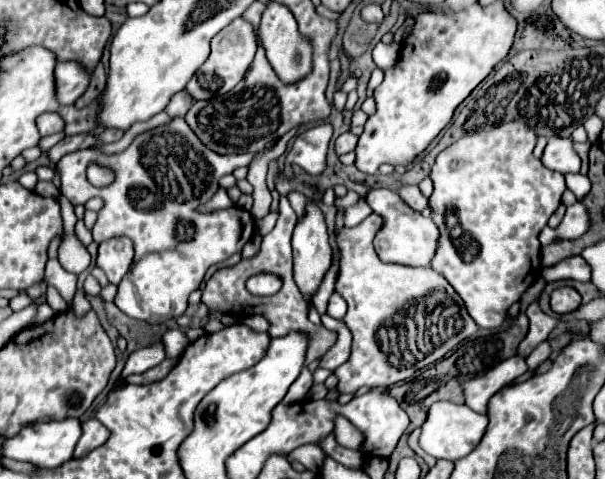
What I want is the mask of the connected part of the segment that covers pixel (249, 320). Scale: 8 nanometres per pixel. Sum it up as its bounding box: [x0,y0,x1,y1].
[240,315,270,331]

